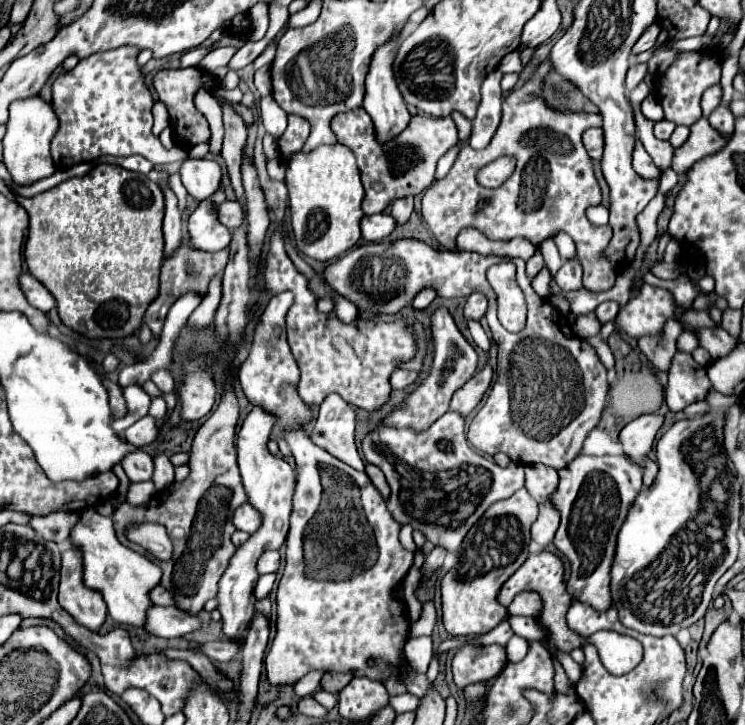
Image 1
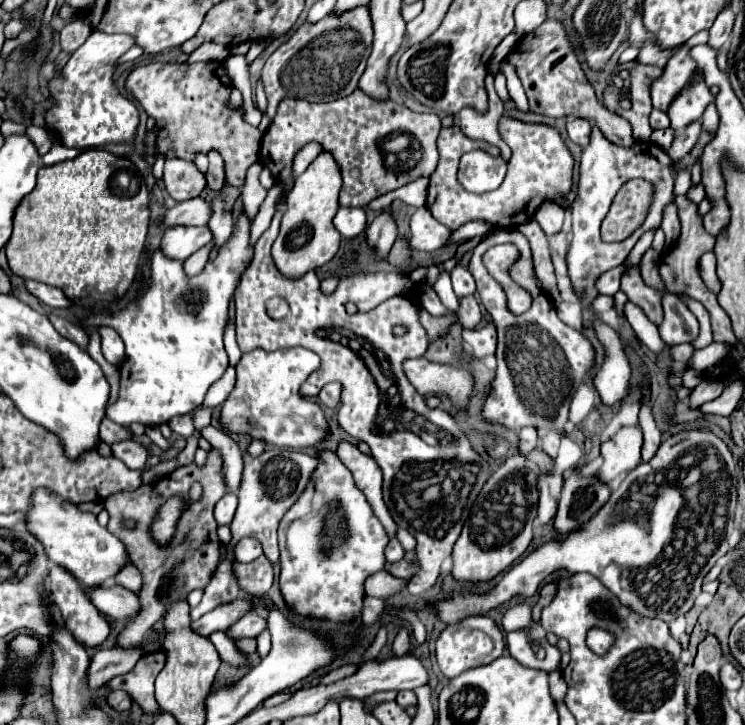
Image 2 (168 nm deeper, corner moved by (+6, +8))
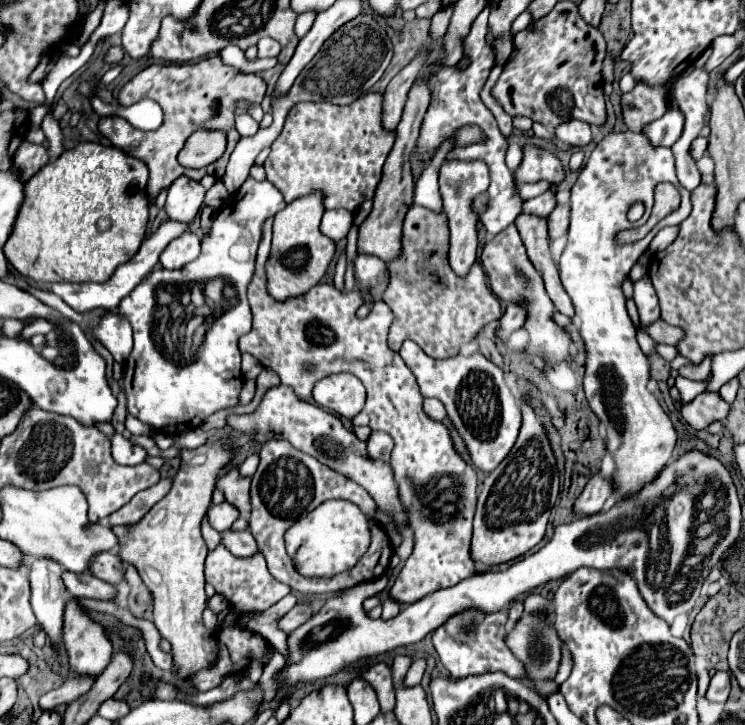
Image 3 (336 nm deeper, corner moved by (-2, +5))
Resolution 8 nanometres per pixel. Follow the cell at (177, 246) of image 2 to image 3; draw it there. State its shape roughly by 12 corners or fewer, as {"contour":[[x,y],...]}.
{"contour":[[184,232],[164,248],[160,262],[178,270],[200,254],[200,236]]}

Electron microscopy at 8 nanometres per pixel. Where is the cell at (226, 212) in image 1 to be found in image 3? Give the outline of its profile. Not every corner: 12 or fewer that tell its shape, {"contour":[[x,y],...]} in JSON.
{"contour":[[164,222],[104,284],[52,284],[76,312],[116,308],[188,224]]}

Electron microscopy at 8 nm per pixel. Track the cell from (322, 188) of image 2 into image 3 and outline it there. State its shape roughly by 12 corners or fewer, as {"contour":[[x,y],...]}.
{"contour":[[320,196],[274,216],[268,294],[320,284],[336,248],[320,234]]}

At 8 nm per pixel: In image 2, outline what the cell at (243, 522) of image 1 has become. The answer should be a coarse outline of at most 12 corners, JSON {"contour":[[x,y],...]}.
{"contour":[[228,491],[214,509],[220,525],[232,523],[238,497]]}

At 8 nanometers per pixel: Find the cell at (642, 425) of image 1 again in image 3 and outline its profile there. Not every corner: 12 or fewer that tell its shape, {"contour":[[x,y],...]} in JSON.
{"contour":[[592,476],[574,504],[574,516],[598,514],[612,482]]}

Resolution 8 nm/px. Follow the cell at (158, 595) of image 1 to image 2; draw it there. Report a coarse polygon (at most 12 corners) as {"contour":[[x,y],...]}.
{"contour":[[132,563],[116,577],[134,593],[142,589],[142,575]]}

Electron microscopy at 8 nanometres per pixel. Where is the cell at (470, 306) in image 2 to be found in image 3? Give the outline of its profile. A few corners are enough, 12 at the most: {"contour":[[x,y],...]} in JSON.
{"contour":[[410,206],[386,262],[388,346],[432,358],[502,318],[480,262],[456,276],[446,212]]}

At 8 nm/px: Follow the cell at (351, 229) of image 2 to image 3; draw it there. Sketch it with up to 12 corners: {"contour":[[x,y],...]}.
{"contour":[[326,210],[320,232],[334,242],[346,238],[352,214]]}

